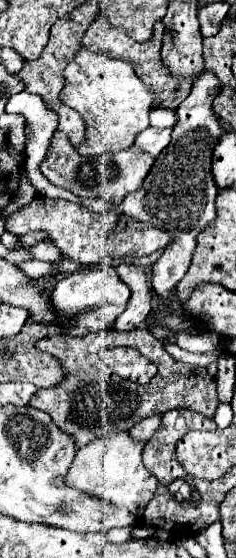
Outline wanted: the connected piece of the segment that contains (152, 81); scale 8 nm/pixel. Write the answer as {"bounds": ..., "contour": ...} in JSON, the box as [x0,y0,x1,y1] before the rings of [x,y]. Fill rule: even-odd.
{"bounds":[82,16,190,108],"contour":[[[98,16],[90,28],[86,30],[84,38],[82,38],[82,46],[86,50],[92,50],[92,52],[98,52],[98,54],[104,54],[108,58],[122,58],[126,60],[134,72],[140,76],[142,82],[146,82],[146,86],[156,94],[156,106],[162,106],[162,108],[174,108],[178,106],[190,92],[190,78],[186,80],[178,80],[170,74],[170,70],[166,68],[166,64],[162,62],[162,56],[160,56],[160,46],[162,46],[162,40],[164,36],[164,24],[162,22],[156,22],[154,24],[154,36],[148,40],[148,42],[134,42],[122,28],[114,28],[104,16]]]}

